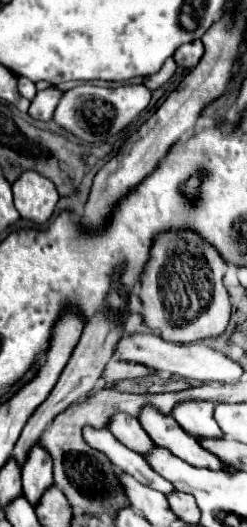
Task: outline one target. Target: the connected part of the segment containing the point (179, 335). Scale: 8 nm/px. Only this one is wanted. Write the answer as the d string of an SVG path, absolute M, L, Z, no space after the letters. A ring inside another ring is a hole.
M192 229L164 231L154 237L150 259L140 273L140 319L142 323L158 331L162 339L170 343L194 343L220 337L230 321L228 291L222 285L222 277L228 263Z

